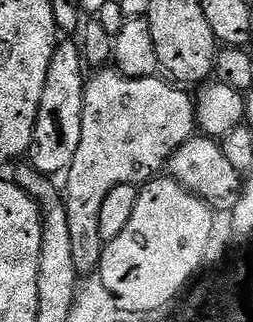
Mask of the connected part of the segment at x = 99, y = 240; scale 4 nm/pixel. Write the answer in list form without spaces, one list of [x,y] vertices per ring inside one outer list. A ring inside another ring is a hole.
[[[115,69],[97,70],[92,76],[84,85],[82,141],[78,145],[78,153],[74,153],[74,161],[68,166],[68,180],[64,187],[62,183],[66,221],[70,225],[70,254],[74,256],[74,269],[78,269],[81,277],[95,276],[100,269],[106,240],[98,229],[98,216],[102,213],[106,193],[110,193],[110,189],[118,189],[118,185],[143,185],[149,179],[157,178],[171,156],[198,131],[193,96],[188,96],[184,92],[187,90],[173,85],[167,78],[131,79]]]

